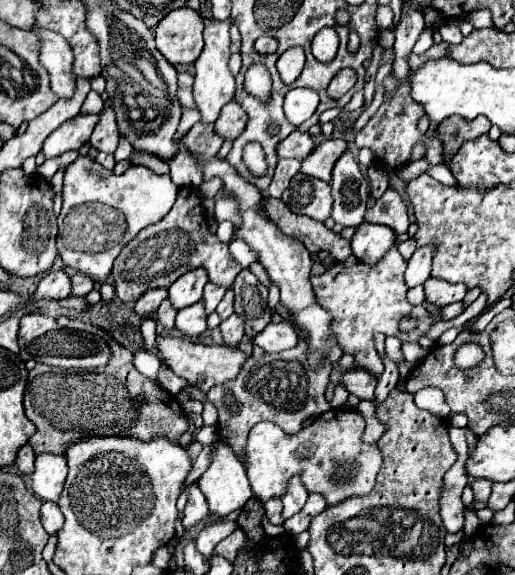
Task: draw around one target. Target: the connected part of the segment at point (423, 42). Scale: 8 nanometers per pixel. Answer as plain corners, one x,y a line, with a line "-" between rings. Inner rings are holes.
432,29
424,30
415,43
412,52
415,54
422,54
426,52
426,50
428,50
432,46
432,44
434,44
432,38

